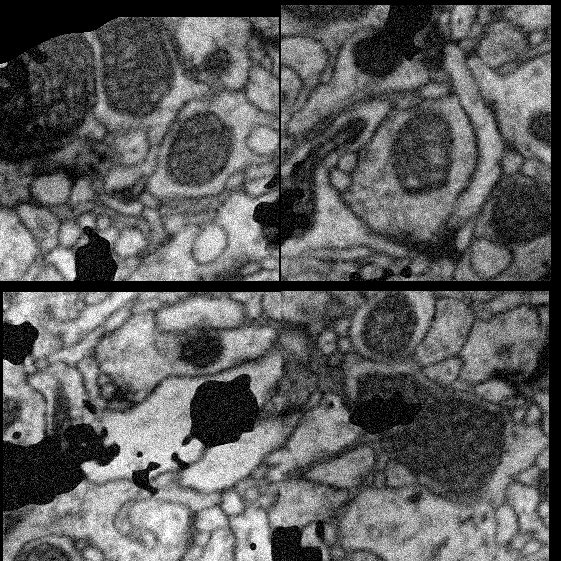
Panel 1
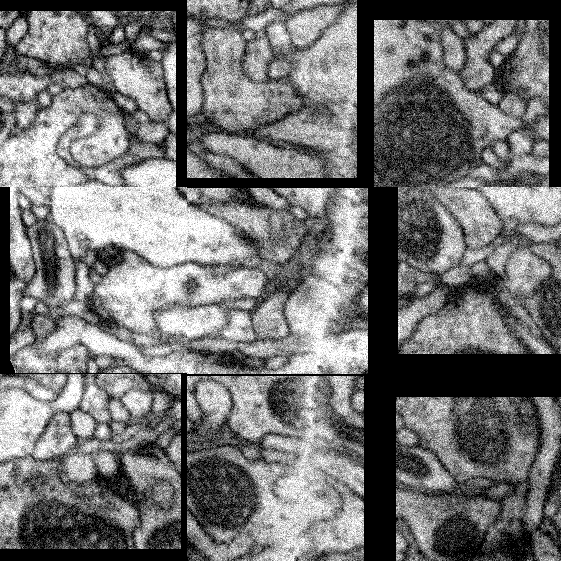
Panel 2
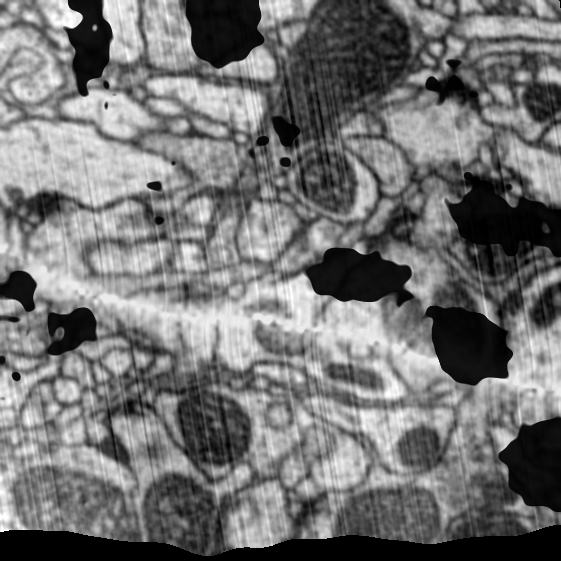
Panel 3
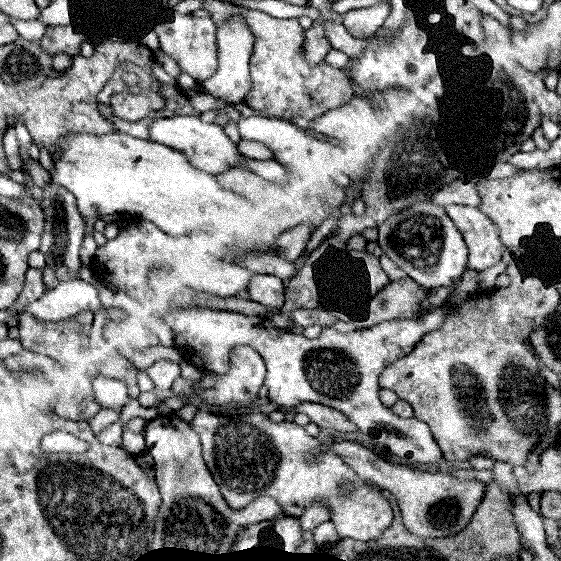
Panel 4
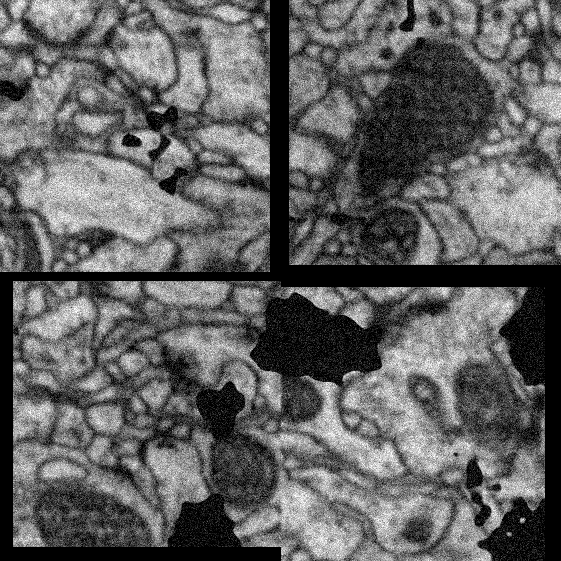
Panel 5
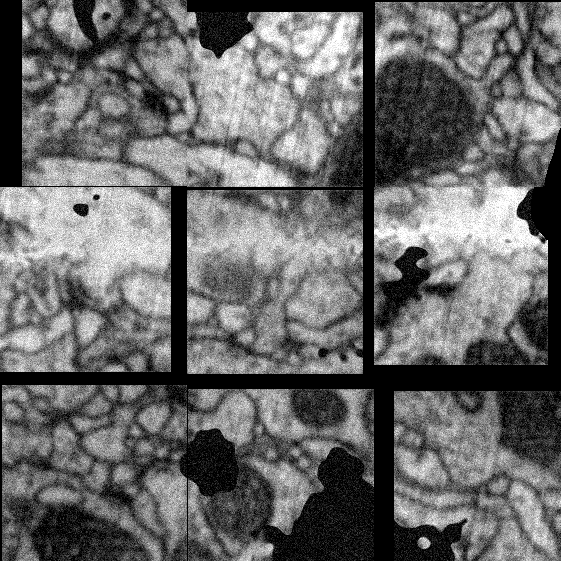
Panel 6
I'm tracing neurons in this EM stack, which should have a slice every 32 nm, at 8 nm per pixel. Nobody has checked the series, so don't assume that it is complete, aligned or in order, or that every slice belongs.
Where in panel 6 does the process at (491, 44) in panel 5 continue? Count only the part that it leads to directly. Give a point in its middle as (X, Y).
(478, 47)

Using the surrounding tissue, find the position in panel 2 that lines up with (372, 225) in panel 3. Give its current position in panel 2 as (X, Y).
(452, 275)

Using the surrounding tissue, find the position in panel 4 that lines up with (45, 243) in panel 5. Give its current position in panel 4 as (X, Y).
(74, 222)

